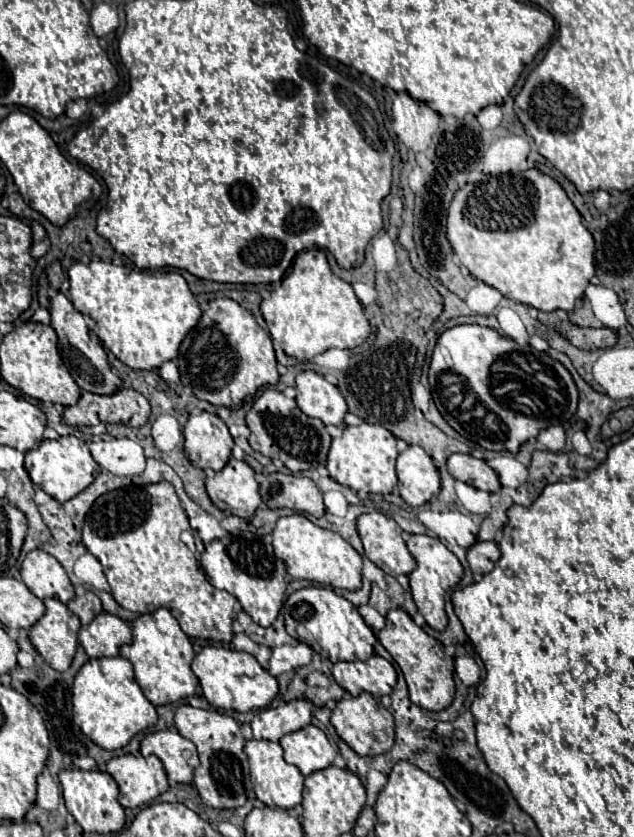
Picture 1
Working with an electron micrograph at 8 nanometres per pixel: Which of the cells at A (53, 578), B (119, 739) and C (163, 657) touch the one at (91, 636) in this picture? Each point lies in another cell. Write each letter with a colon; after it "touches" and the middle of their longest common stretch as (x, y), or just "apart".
A: apart
B: touches (104, 656)
C: touches (130, 641)

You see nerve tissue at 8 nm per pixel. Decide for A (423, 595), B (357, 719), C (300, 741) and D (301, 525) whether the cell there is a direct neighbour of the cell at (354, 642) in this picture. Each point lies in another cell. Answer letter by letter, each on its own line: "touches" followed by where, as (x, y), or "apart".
A: apart
B: apart
C: apart
D: touches (326, 586)

